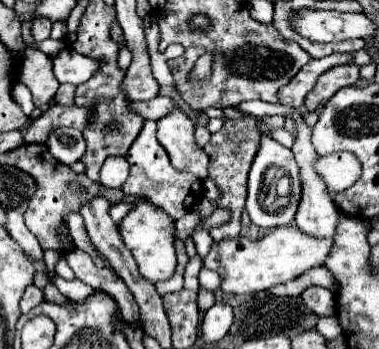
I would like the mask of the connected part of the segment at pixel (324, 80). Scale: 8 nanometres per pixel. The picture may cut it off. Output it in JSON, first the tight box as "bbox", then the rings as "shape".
{"bbox":[304,65,360,111],"shape":[[[340,65],[334,67],[330,71],[326,71],[324,75],[320,75],[316,87],[308,93],[304,105],[308,107],[308,111],[316,111],[318,105],[322,101],[328,101],[338,89],[348,87],[348,85],[356,85],[360,81],[360,71],[354,65]]]}

